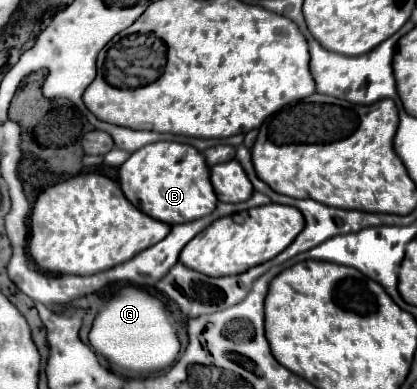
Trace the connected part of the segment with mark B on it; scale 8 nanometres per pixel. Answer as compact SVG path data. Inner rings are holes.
M173 141L151 143L135 151L119 169L119 187L137 209L169 225L201 219L217 205L203 155L191 145Z

